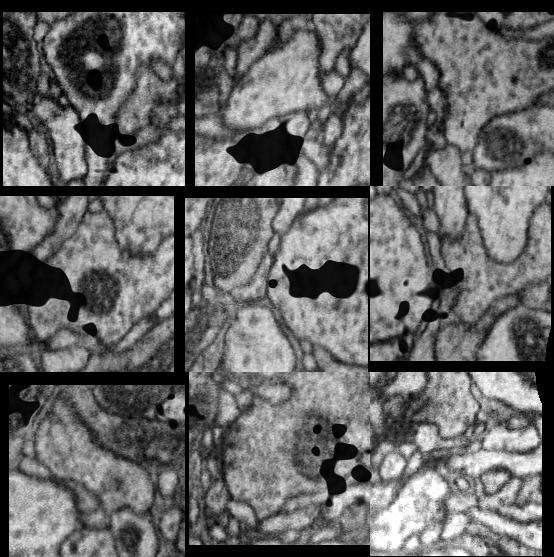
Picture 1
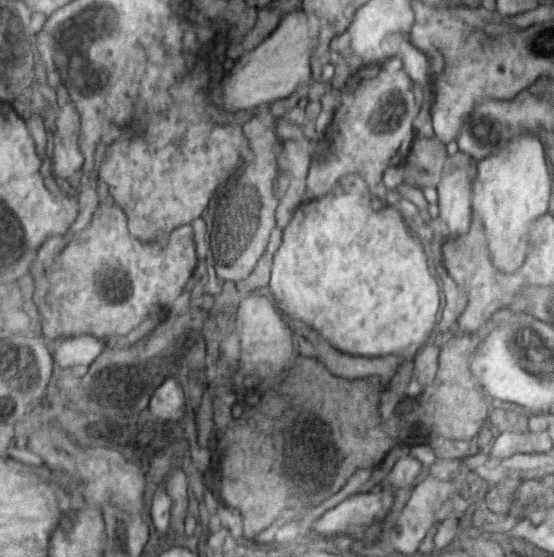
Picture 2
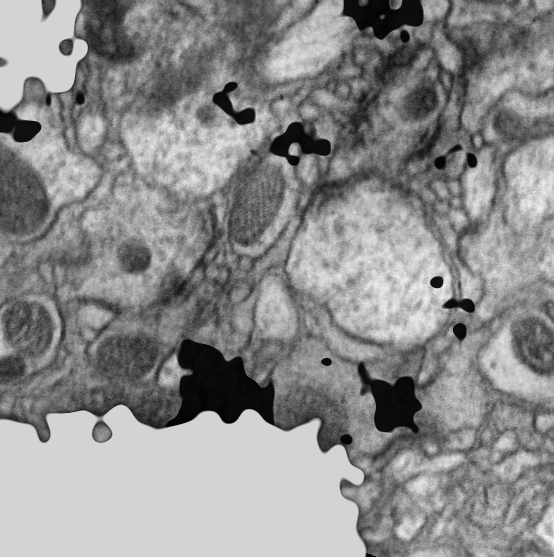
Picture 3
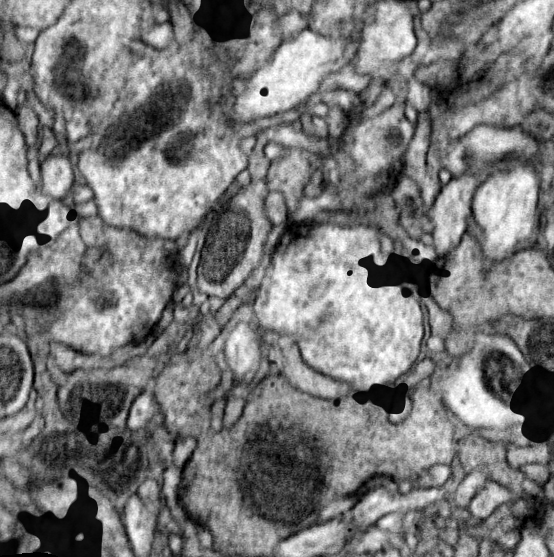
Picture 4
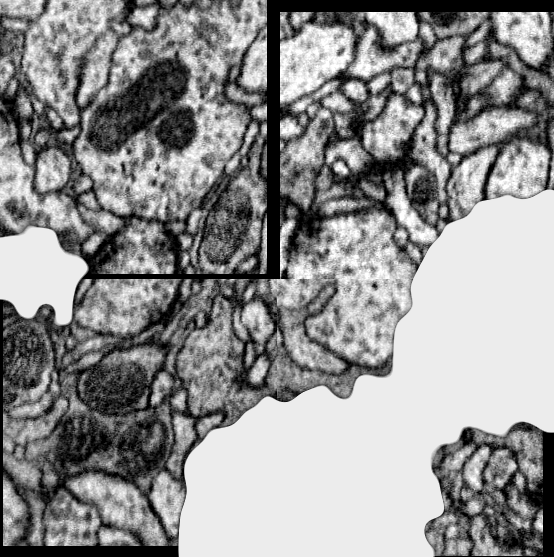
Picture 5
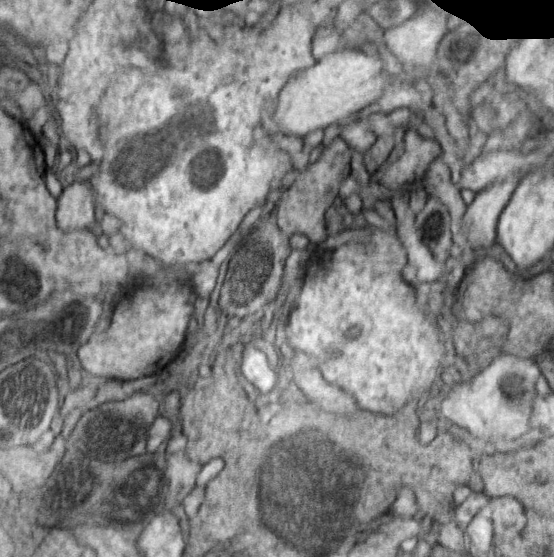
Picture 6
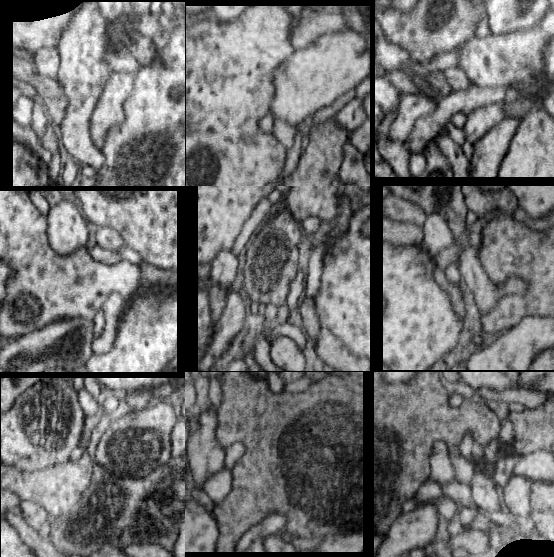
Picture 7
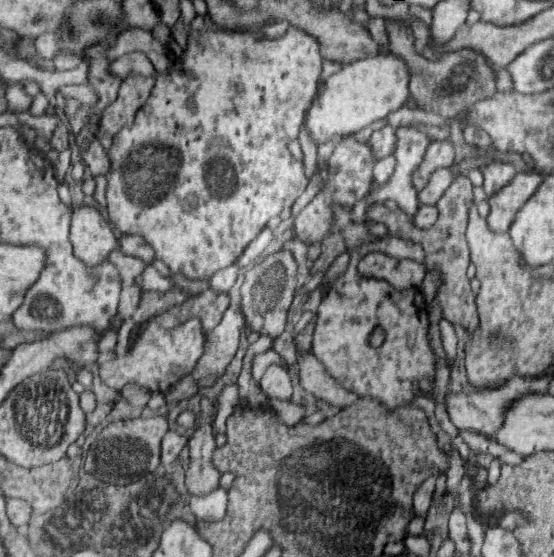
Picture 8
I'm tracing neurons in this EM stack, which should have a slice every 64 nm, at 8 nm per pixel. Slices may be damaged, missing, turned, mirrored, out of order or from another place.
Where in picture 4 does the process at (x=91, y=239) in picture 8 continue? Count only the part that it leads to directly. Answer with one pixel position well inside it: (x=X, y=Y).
(x=57, y=178)

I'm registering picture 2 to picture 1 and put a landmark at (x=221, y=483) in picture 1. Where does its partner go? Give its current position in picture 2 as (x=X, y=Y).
(x=218, y=495)

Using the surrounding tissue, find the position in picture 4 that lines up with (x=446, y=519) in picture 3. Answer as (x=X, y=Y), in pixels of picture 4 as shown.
(x=420, y=555)

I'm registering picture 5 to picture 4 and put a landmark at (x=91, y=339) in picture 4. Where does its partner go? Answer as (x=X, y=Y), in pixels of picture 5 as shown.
(x=110, y=318)

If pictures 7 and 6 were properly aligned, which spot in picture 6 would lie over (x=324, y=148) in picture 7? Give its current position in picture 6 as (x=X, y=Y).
(x=332, y=163)

